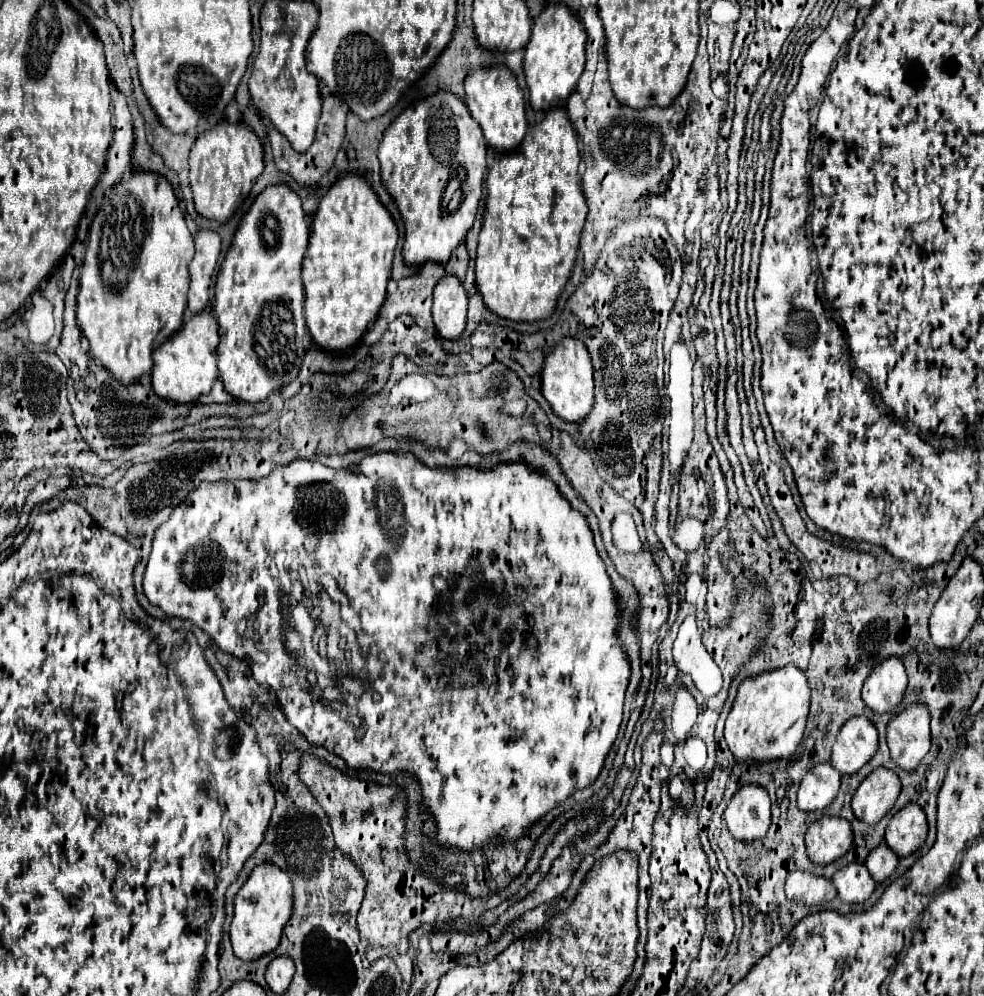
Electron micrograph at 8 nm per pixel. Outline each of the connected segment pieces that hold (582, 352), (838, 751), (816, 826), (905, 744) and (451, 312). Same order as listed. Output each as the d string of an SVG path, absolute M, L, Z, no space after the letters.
M566 337L552 353L546 355L542 367L542 393L560 419L580 423L588 417L594 405L594 371L590 355L586 353L586 345L582 345L582 341Z
M852 717L842 725L832 745L830 763L842 775L852 775L860 767L864 767L874 757L876 751L878 751L878 733L872 721L866 717Z
M822 815L806 831L806 847L814 863L832 863L852 847L852 827L844 817Z
M914 703L888 723L888 747L892 761L904 769L916 769L930 749L930 711Z
M446 275L434 289L434 327L442 339L458 339L466 327L468 297L458 277Z

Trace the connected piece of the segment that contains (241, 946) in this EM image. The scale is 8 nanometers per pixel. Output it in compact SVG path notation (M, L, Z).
M262 863L254 867L248 881L242 885L242 889L236 895L234 901L234 919L230 925L230 939L236 957L250 961L260 959L262 955L272 953L282 937L282 931L286 923L292 917L292 881L286 871L278 869L272 863Z

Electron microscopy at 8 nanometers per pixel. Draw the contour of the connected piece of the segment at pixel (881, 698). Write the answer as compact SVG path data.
M896 655L888 657L870 671L870 677L862 687L862 699L876 713L892 711L900 703L906 683L908 679L902 659Z

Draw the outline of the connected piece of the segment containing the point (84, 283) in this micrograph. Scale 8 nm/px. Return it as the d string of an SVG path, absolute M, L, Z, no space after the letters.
M138 173L130 181L118 183L106 195L88 235L76 305L76 321L90 343L92 357L100 361L100 365L106 367L108 373L122 385L130 385L150 373L154 365L152 351L160 347L170 333L176 333L182 327L186 293L190 287L188 265L194 257L194 237L186 227L172 187L156 187L156 177L150 177L152 183L146 183L146 177L148 173Z

